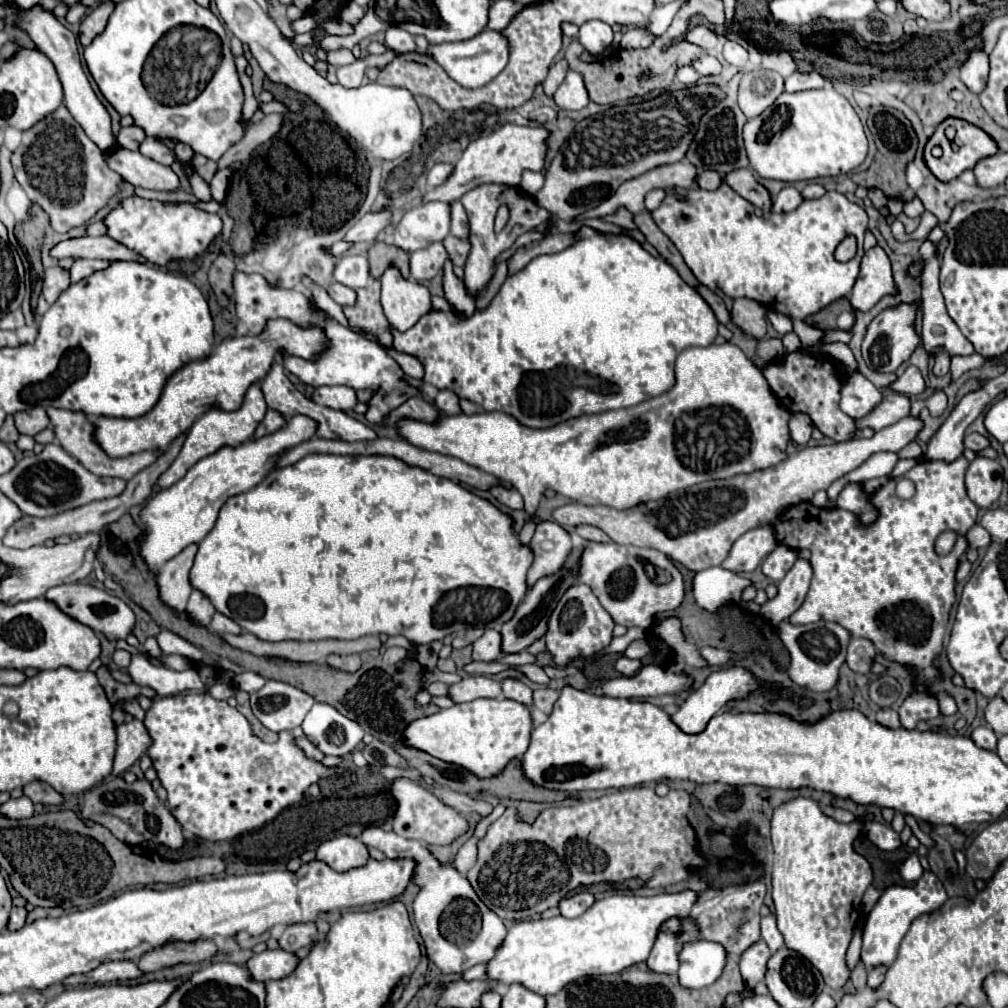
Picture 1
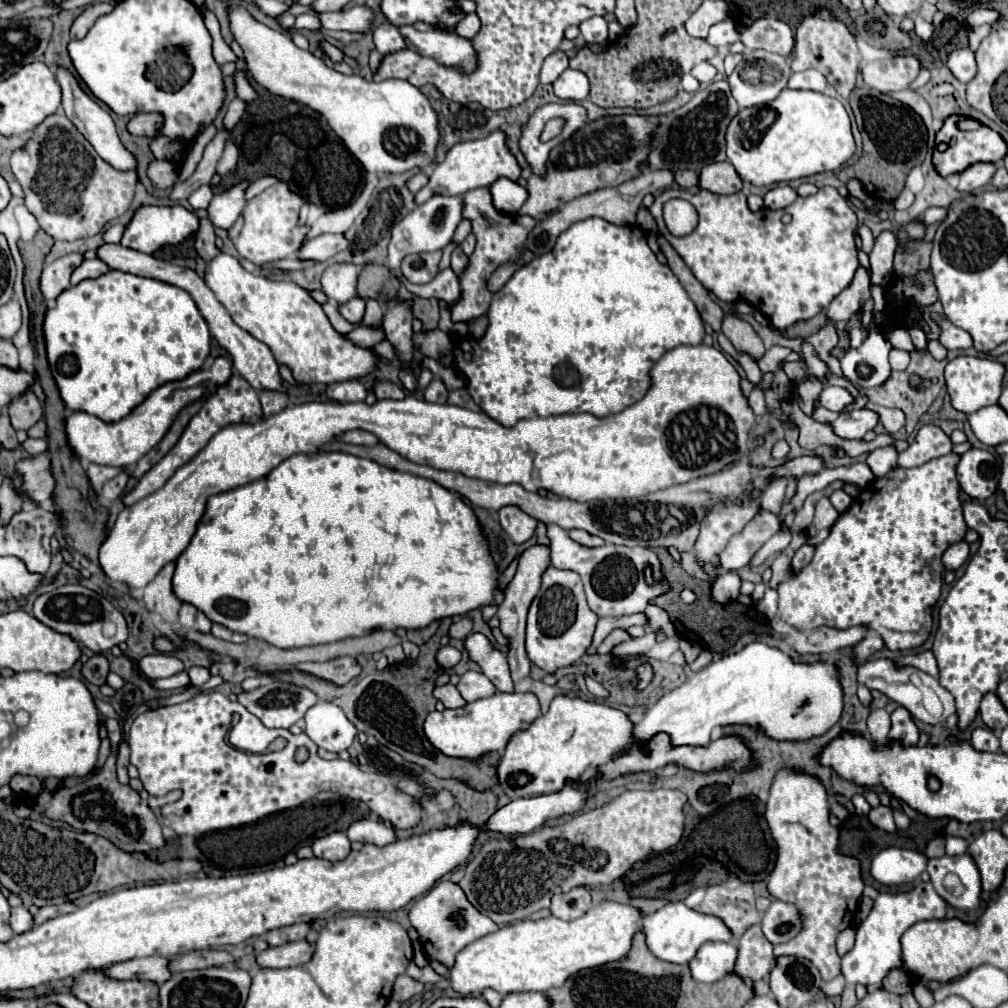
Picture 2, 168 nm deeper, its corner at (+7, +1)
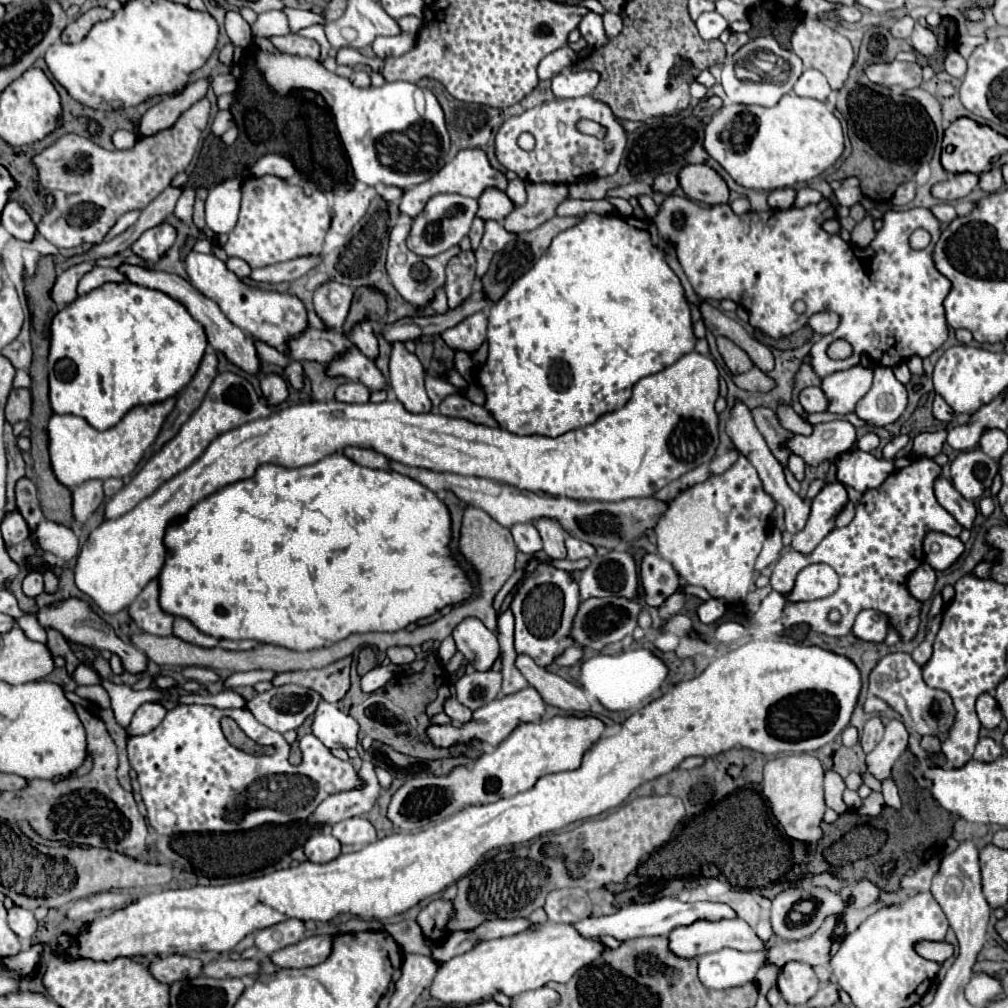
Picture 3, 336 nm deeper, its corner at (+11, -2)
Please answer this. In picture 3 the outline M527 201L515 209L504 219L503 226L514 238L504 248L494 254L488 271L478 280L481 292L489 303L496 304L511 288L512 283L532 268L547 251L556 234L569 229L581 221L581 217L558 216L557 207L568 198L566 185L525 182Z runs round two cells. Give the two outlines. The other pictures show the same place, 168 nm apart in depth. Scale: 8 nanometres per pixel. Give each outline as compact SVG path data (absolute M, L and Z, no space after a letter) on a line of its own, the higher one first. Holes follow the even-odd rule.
M525 182L527 201L504 219L503 226L508 233L527 233L557 215L557 207L568 198L566 185Z
M557 214L536 229L515 235L500 252L494 254L488 266L488 271L478 280L485 300L493 304L500 301L508 289L511 288L512 283L524 275L524 273L527 273L527 271L538 262L538 259L547 251L548 246L552 242L552 238L556 237L556 234L561 233L561 231L576 225L579 221L581 221L581 217L558 216Z

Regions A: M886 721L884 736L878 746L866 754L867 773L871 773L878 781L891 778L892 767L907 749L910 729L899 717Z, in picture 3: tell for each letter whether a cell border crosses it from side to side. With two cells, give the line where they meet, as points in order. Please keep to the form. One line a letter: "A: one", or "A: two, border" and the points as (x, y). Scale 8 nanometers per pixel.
A: one

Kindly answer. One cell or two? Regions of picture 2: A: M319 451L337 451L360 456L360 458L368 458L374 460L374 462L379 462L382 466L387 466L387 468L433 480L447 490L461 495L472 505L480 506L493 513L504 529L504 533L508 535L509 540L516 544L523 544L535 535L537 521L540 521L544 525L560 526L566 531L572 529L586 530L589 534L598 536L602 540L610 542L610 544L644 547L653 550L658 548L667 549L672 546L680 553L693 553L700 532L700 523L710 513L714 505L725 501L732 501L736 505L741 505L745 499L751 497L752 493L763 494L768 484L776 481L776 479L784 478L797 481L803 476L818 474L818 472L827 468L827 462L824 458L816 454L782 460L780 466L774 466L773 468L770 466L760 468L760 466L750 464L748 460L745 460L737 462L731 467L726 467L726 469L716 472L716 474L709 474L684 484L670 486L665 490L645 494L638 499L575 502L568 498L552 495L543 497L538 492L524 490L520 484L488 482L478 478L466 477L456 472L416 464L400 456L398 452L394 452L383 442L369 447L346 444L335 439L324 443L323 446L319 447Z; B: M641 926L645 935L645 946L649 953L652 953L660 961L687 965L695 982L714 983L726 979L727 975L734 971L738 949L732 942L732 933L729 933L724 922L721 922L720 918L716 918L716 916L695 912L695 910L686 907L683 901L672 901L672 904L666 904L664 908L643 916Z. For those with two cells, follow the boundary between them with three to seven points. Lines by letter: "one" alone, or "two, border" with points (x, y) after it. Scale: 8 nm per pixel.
A: two, border (495, 514), (502, 505), (512, 504), (517, 505), (537, 520)
B: two, border (731, 942), (721, 940), (704, 941), (697, 948), (687, 965)

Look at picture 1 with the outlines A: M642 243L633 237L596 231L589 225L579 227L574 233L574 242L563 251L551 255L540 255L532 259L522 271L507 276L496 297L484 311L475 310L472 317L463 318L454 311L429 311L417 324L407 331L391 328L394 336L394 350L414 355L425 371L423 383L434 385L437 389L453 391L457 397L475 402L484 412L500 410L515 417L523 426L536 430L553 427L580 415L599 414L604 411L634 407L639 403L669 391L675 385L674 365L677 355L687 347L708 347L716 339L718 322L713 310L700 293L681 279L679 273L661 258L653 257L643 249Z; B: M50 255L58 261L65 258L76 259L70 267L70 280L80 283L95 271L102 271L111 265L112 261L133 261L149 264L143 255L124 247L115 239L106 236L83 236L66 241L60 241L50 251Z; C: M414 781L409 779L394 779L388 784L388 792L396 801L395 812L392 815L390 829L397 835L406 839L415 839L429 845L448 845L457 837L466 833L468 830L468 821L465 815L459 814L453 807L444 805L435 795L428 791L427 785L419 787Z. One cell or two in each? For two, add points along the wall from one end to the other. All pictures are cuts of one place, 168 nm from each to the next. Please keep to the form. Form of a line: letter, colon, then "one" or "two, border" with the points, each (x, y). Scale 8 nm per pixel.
A: one
B: two, border (76, 260), (84, 257), (106, 259), (110, 262)
C: one

